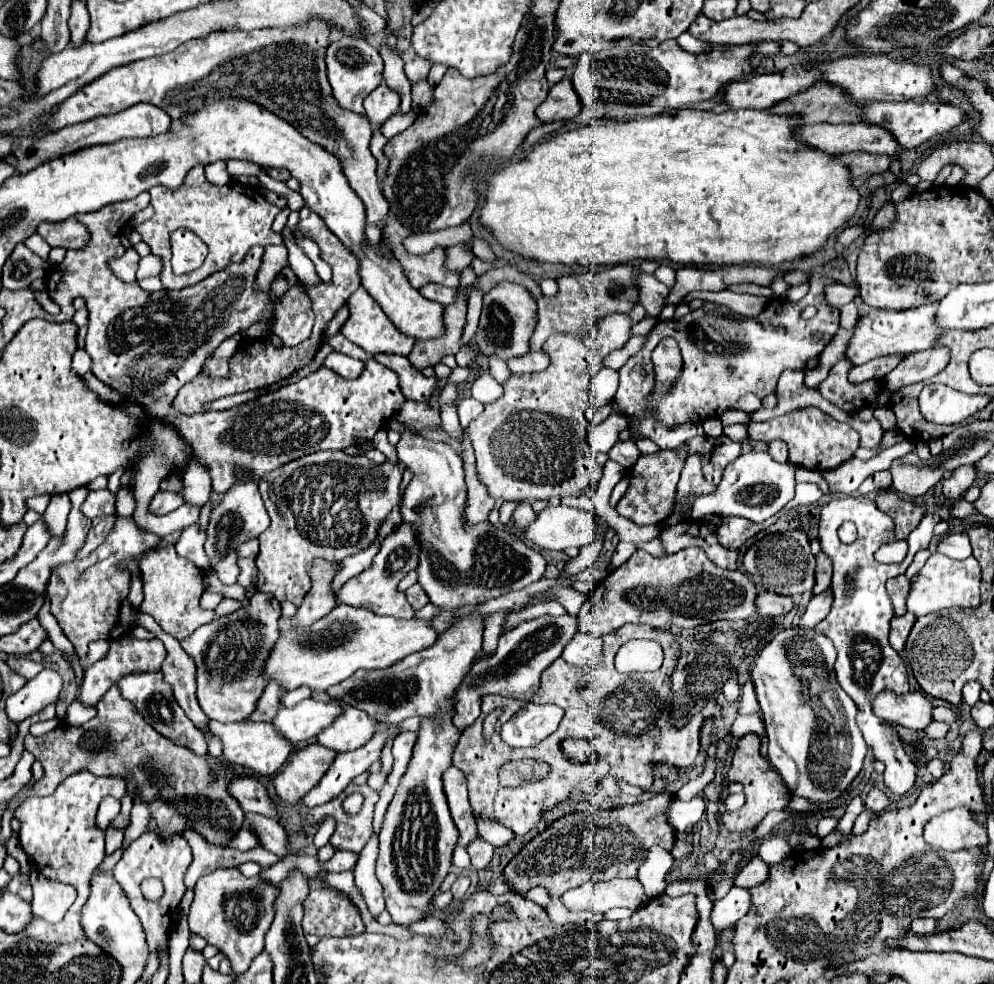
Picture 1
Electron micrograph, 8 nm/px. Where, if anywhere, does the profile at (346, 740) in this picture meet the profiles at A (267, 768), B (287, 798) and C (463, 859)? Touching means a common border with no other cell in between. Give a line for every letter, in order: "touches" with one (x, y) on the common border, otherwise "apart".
A: apart
B: touches (326, 747)
C: apart

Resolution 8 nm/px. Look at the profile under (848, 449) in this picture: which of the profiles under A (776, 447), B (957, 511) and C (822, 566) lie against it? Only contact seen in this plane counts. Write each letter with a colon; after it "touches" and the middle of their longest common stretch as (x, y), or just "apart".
A: touches (786, 446)
B: apart
C: apart

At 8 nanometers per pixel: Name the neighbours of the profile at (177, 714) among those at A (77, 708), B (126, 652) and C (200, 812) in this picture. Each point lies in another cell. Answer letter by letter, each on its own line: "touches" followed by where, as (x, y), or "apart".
A: apart
B: touches (138, 672)
C: touches (153, 727)

